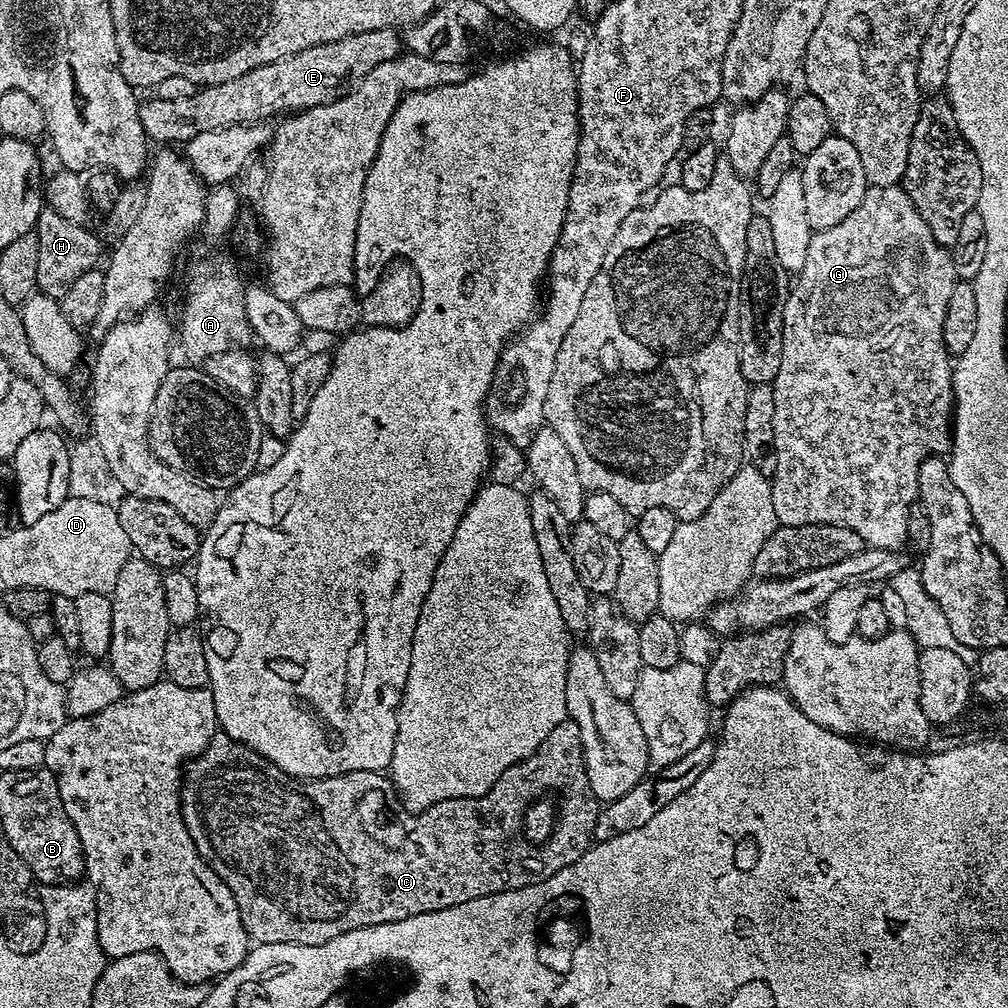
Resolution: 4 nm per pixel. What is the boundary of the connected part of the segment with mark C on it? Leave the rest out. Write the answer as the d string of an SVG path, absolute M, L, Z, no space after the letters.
M567 718L558 726L554 726L550 734L546 734L546 738L536 747L535 752L510 766L510 770L506 770L506 774L502 774L502 778L498 778L498 782L494 782L494 786L486 794L443 800L418 813L404 807L395 784L383 771L354 770L341 776L300 780L297 776L286 774L281 768L274 766L274 762L262 758L262 754L230 738L223 730L217 731L210 746L206 746L206 750L202 750L202 754L187 765L180 785L180 809L184 815L186 830L190 838L194 838L200 857L212 867L218 878L226 882L226 886L230 886L230 894L234 894L234 902L238 902L242 926L256 944L318 946L322 942L330 942L330 938L338 938L338 934L346 934L362 926L398 922L414 914L446 910L450 906L458 906L474 898L493 896L499 892L518 890L522 886L542 882L550 878L550 874L558 874L562 866L570 866L570 862L578 862L578 858L582 858L582 854L593 843L592 831L601 807L601 801L597 800L596 795L590 790L590 782L586 778L580 731L576 723Z

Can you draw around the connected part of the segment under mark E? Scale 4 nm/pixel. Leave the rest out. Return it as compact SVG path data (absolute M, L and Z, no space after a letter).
M397 29L366 30L362 34L353 34L338 42L310 46L310 50L290 54L290 58L282 58L278 62L263 64L250 70L250 74L242 74L242 78L201 87L194 94L190 94L190 98L177 98L174 102L170 102L170 98L149 98L149 100L144 98L140 100L140 117L144 133L148 135L149 141L156 143L157 140L157 145L160 146L180 143L183 145L206 130L242 126L243 124L259 124L271 121L271 116L276 116L279 112L294 114L299 110L329 104L342 98L349 88L355 86L362 78L366 78L366 74L370 74L370 70L374 70L374 66L382 66L382 62L390 62L395 56L401 55L401 52L402 36Z

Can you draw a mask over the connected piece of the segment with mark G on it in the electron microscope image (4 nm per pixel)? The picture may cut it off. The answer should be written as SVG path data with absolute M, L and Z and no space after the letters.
M900 186L869 187L862 202L838 226L813 231L806 266L795 277L782 322L782 366L772 381L774 390L774 446L776 474L771 477L772 501L777 525L785 528L807 524L846 526L858 534L869 548L901 547L908 539L906 518L910 506L918 500L918 466L928 456L944 454L952 446L952 422L956 398L952 389L953 357L948 355L942 338L942 322L946 320L946 306L958 283L952 253L930 234L930 226L918 214L914 202Z

